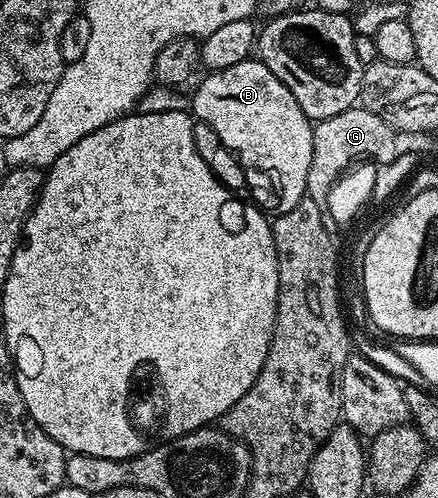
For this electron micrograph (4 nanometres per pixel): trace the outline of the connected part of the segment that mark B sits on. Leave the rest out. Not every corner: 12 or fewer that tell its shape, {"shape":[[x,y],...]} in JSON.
{"shape":[[259,59],[206,72],[191,113],[266,214],[305,196],[313,125]]}

